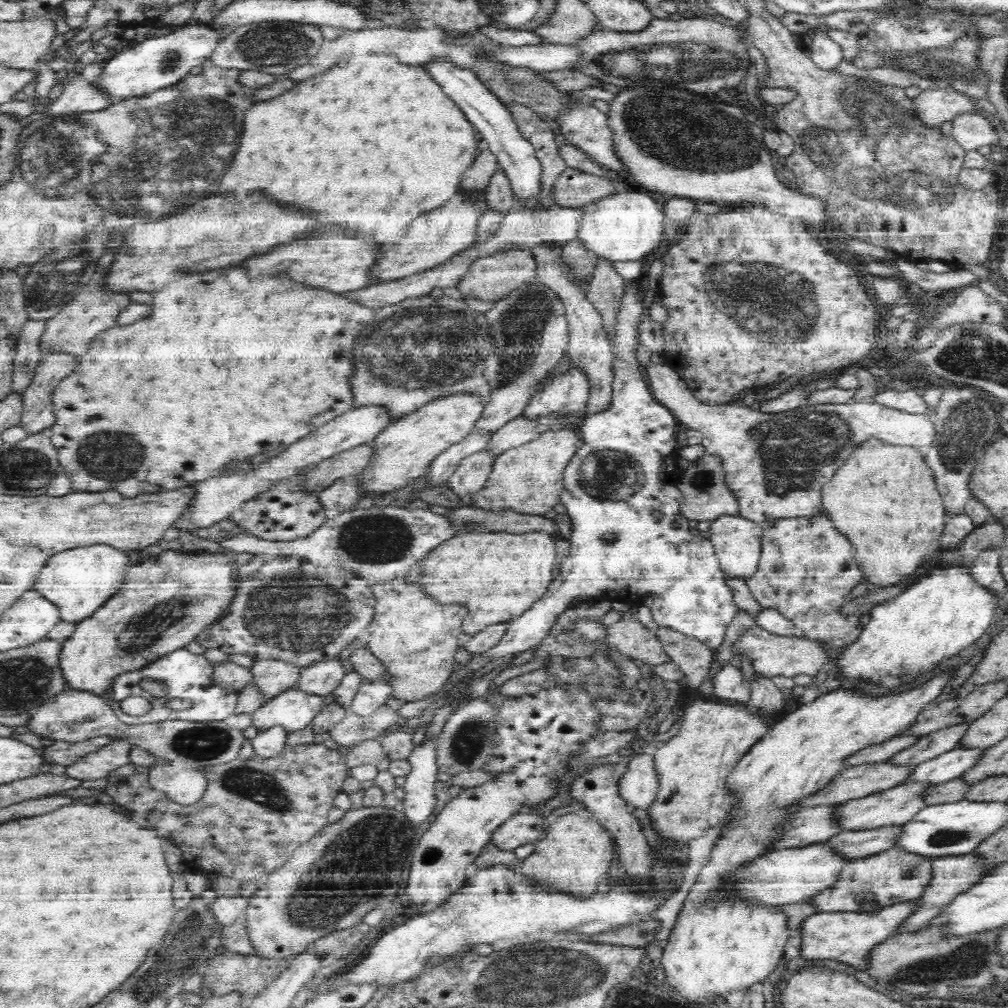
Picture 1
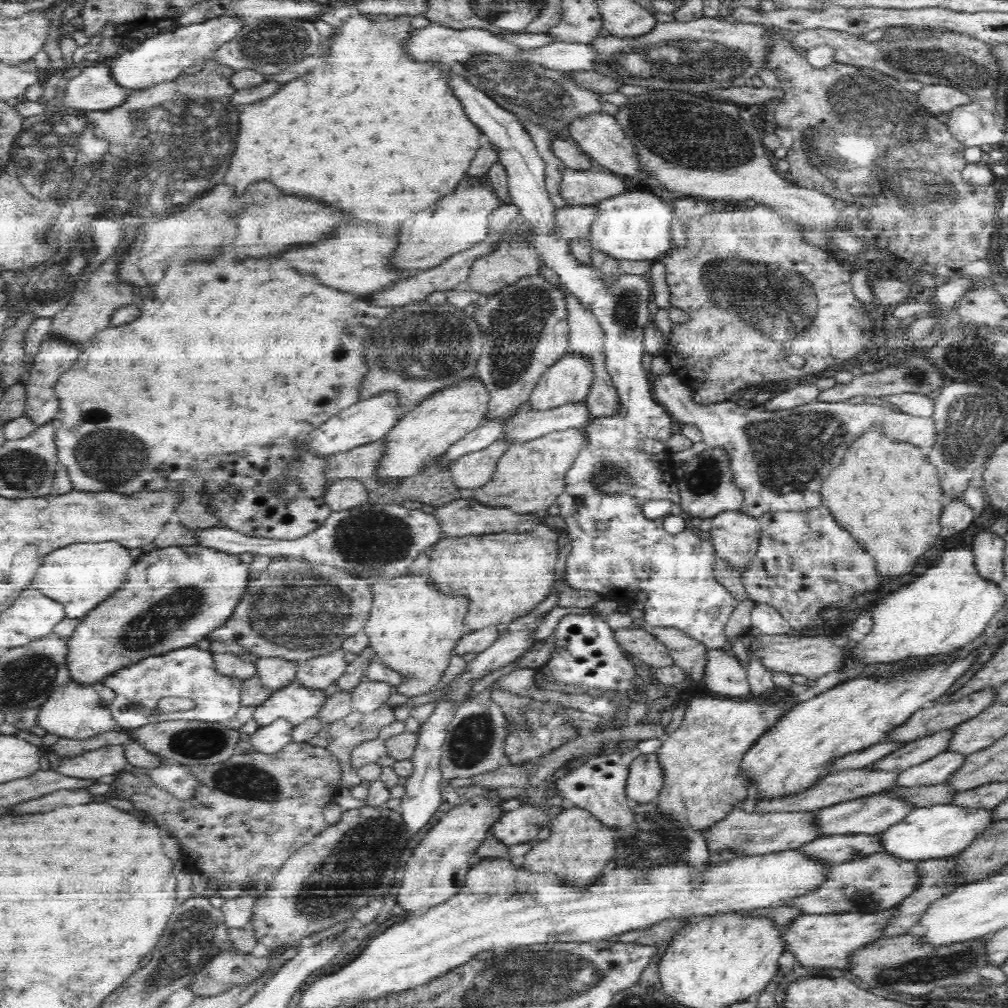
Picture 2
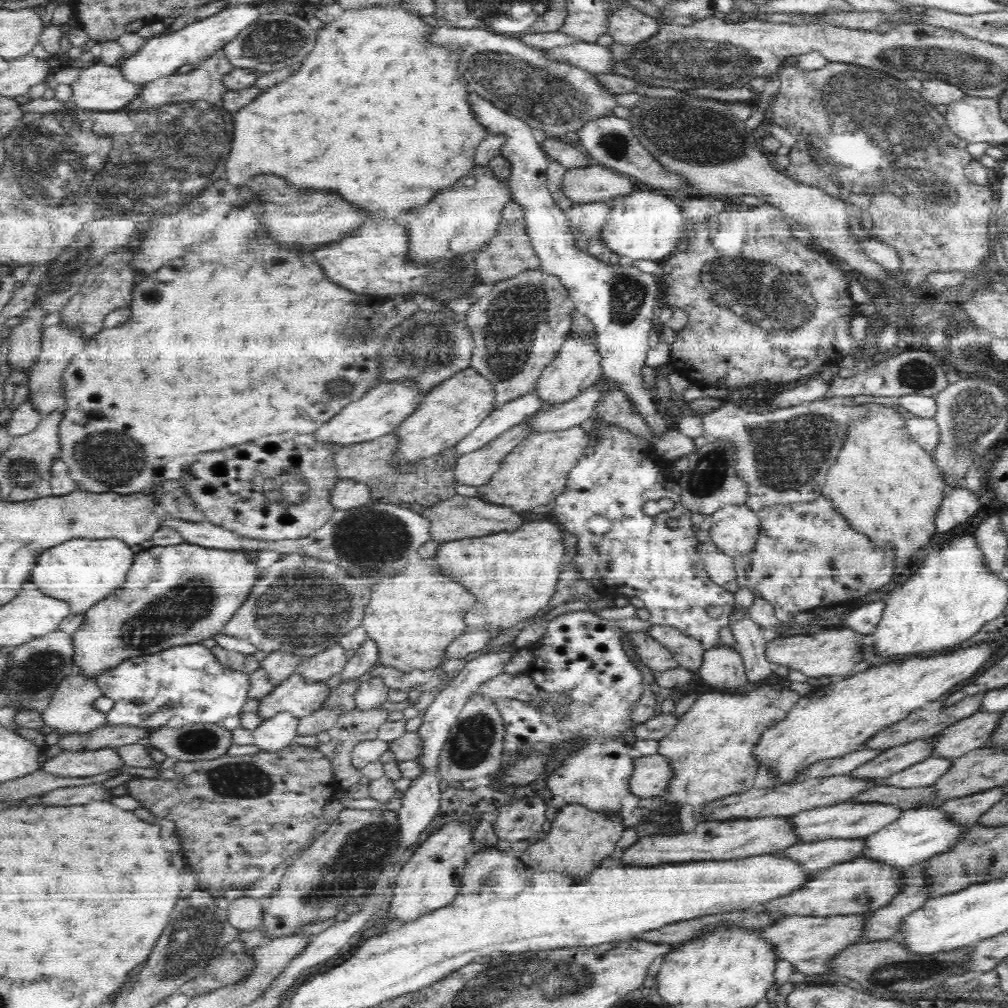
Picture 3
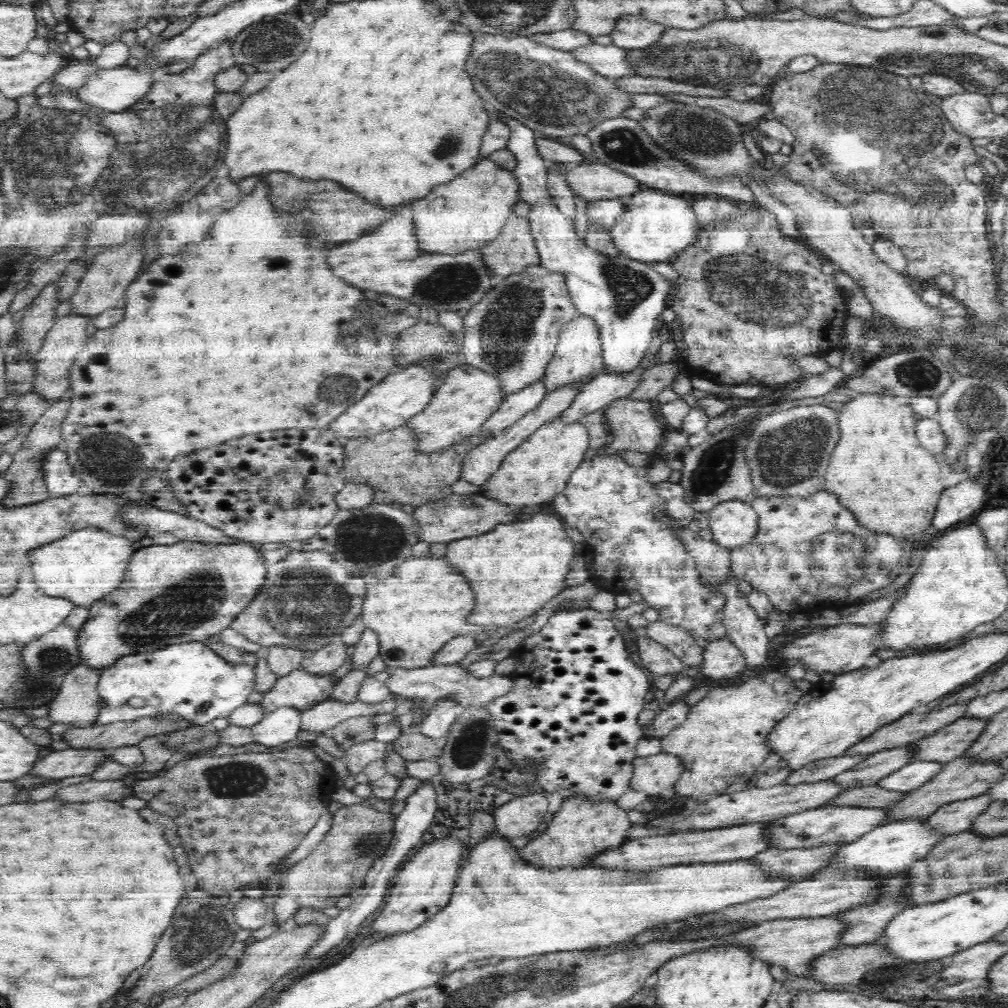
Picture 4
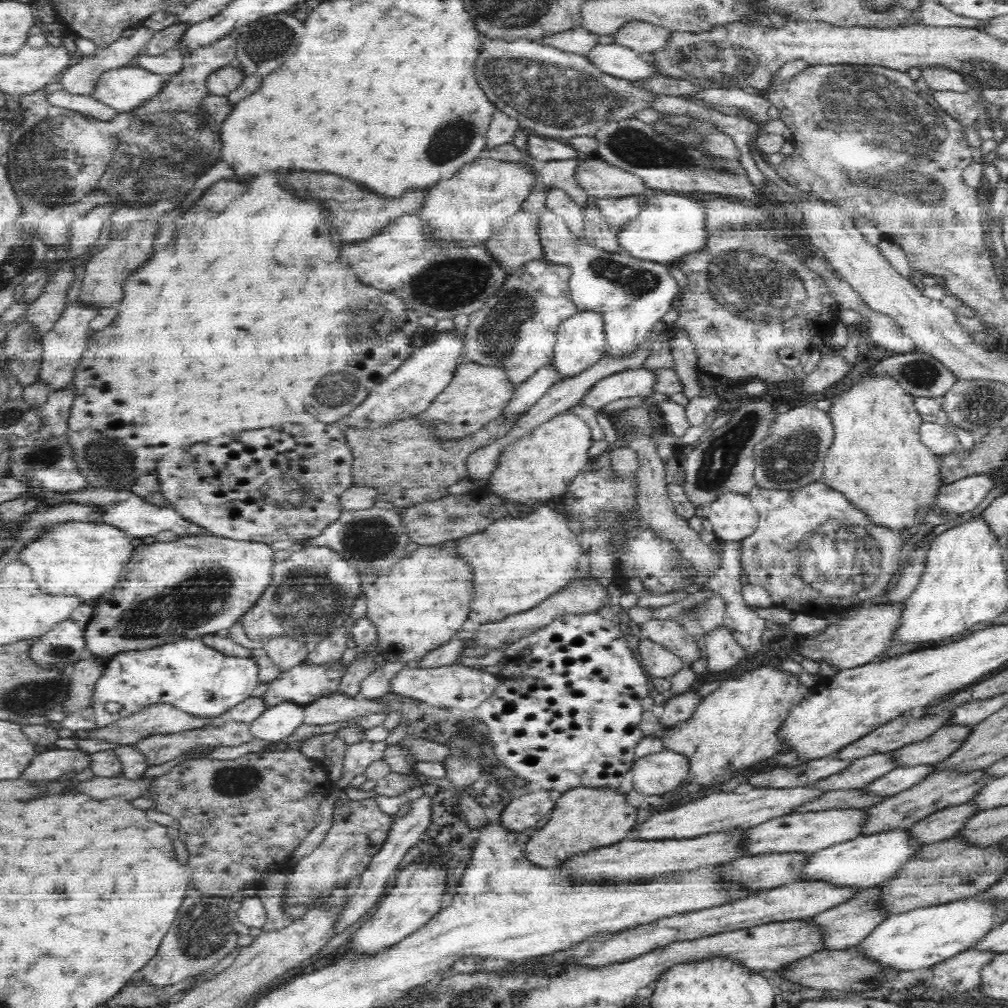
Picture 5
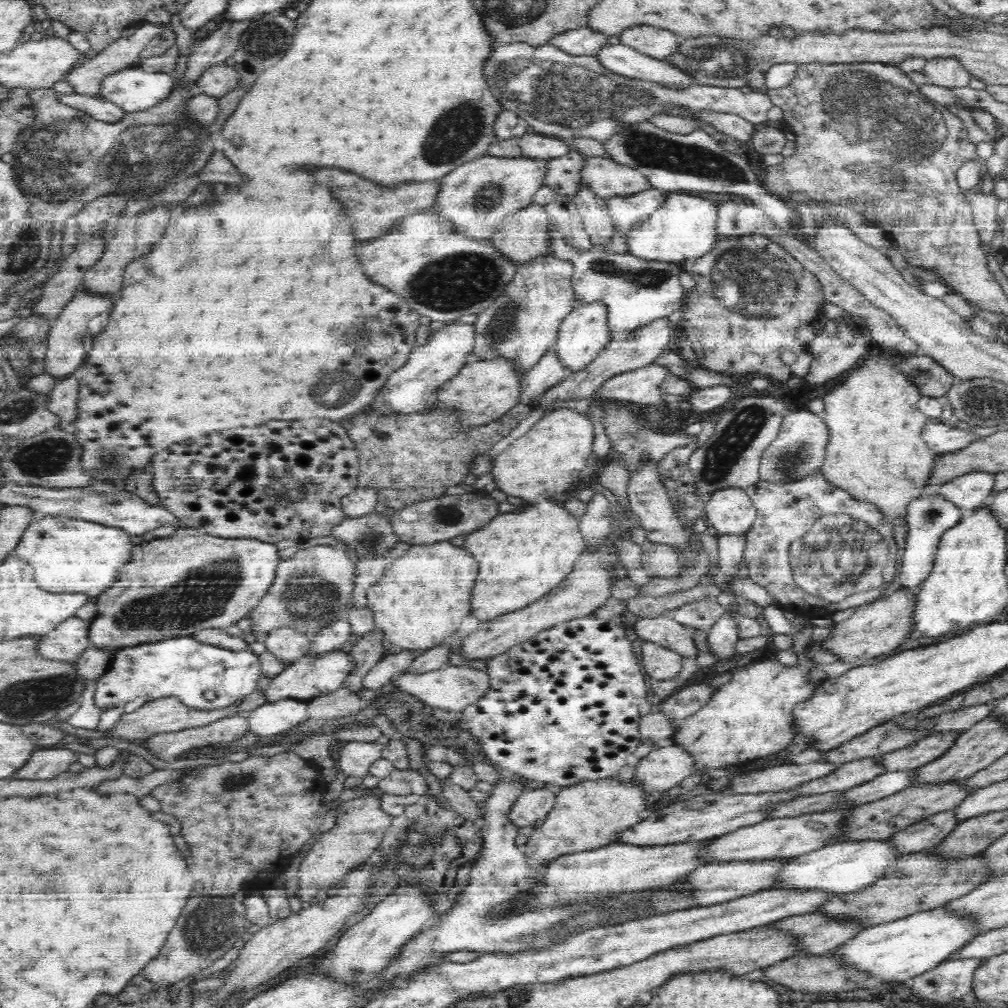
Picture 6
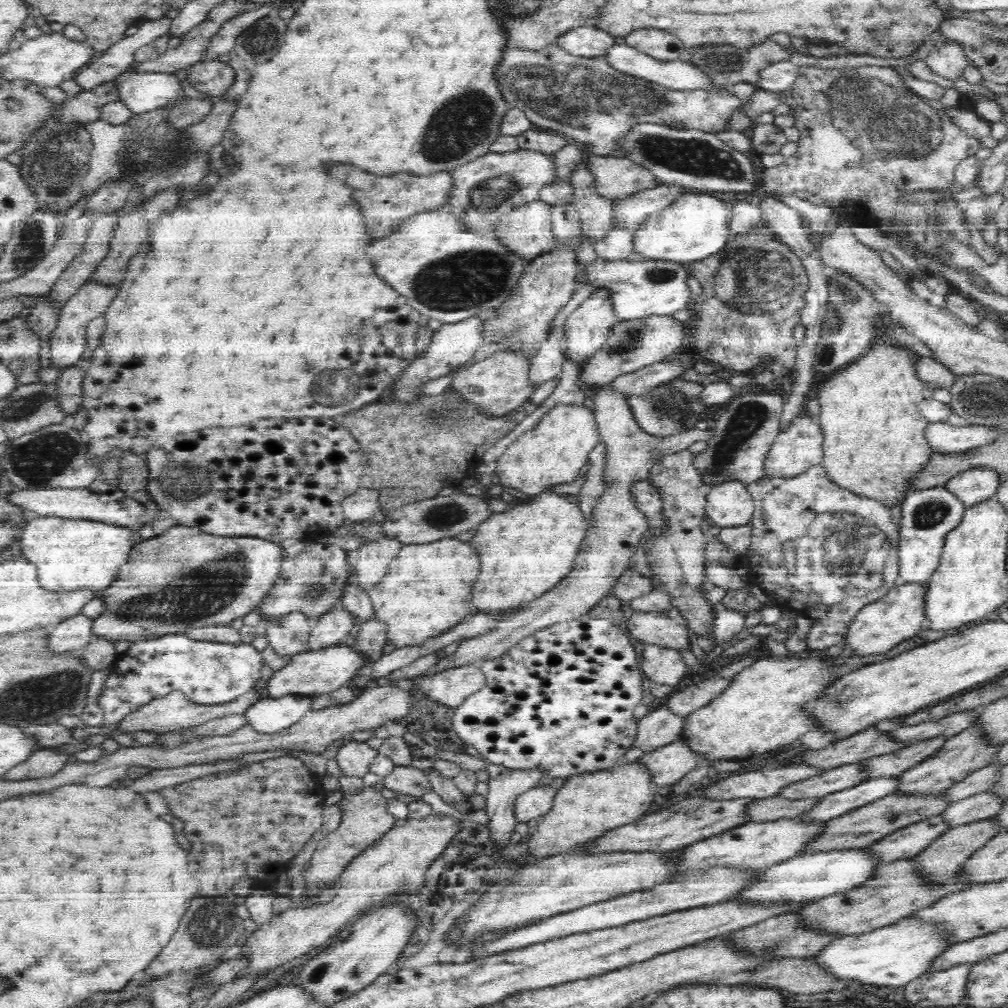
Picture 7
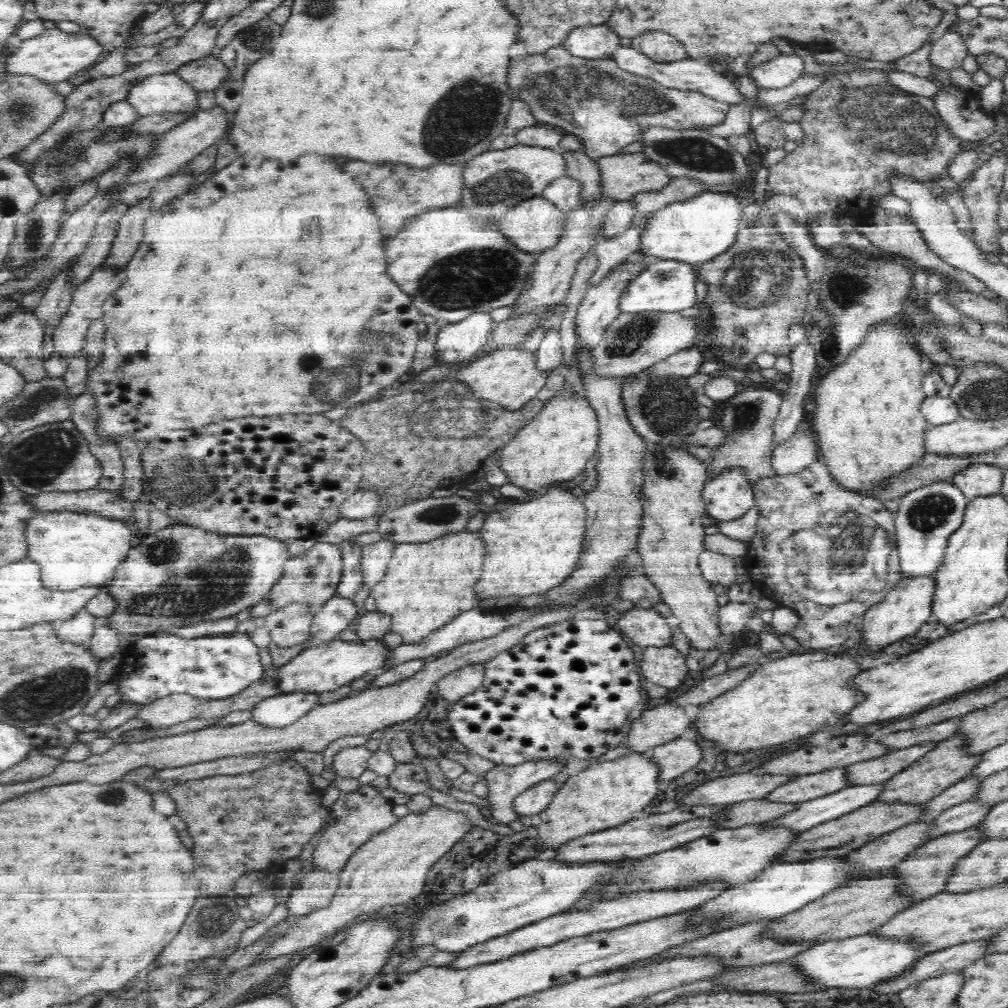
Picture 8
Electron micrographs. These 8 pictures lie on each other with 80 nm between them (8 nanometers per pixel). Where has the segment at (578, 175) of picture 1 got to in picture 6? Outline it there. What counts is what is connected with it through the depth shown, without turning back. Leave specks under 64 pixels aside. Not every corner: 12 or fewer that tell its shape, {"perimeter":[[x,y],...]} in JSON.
{"perimeter":[[586,158],[580,178],[603,199],[650,189],[640,171]]}

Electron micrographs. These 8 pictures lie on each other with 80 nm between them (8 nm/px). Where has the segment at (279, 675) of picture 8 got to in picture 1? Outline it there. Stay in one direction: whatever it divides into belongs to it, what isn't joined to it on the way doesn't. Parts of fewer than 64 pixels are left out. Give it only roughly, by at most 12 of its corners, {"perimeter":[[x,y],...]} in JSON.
{"perimeter":[[298,688],[267,700],[251,714],[259,731],[305,729],[322,699]]}

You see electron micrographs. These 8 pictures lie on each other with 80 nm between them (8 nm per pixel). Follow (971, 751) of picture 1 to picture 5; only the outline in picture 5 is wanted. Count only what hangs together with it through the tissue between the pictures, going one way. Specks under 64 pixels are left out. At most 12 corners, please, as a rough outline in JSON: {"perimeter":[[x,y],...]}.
{"perimeter":[[937,763],[900,766],[867,786],[895,795],[919,785]]}

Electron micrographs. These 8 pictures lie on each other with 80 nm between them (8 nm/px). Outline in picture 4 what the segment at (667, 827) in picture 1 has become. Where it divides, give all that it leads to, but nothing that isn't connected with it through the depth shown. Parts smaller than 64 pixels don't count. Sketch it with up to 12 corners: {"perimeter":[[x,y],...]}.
{"perimeter":[[777,670],[716,686],[660,738],[670,793],[754,786],[764,736],[803,695]]}

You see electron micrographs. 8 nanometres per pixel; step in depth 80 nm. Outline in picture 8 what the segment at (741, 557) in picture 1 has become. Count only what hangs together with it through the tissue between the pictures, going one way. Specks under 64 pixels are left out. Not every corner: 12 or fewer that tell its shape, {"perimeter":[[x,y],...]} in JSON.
{"perimeter":[[733,468],[704,488],[716,524],[754,509],[751,481]]}

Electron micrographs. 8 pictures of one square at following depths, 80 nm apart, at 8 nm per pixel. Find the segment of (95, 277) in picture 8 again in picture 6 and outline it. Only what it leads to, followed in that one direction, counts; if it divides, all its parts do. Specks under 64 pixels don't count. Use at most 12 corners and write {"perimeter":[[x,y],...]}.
{"perimeter":[[79,292],[52,322],[44,374],[57,385],[83,365],[91,318],[112,297]]}

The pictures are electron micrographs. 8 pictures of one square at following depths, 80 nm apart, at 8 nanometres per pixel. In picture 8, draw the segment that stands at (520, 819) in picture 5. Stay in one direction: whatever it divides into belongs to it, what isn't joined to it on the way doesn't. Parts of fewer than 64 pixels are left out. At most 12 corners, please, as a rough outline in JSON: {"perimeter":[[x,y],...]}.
{"perimeter":[[553,779],[515,798],[518,816],[533,816],[550,806],[558,786]]}

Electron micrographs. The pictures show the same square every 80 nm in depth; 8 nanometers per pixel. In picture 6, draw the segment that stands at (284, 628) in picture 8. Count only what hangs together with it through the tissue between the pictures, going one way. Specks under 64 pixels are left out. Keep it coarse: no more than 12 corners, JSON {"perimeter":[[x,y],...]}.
{"perimeter":[[282,629],[263,643],[287,667],[308,655],[313,638]]}

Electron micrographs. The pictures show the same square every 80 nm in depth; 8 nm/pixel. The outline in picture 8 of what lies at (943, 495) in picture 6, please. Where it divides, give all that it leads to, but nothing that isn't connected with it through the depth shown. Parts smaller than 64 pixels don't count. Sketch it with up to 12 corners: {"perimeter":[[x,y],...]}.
{"perimeter":[[972,465],[950,480],[968,502],[997,495],[1003,471]]}

